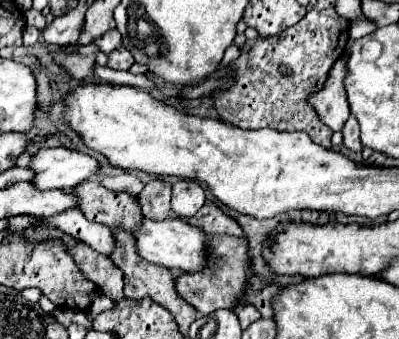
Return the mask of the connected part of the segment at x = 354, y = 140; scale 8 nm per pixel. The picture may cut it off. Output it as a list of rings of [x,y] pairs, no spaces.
[[[354,117],[348,119],[348,123],[344,125],[342,129],[342,135],[344,135],[344,145],[350,149],[350,151],[362,151],[362,141],[360,141],[360,125]]]

